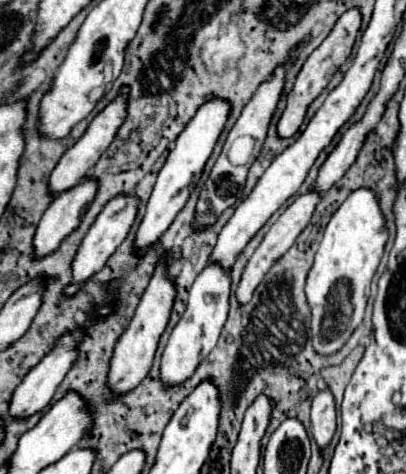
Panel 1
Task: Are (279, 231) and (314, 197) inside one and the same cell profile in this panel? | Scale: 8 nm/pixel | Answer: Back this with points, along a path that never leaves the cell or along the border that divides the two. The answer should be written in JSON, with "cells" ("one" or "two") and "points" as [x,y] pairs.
{"cells":"one","points":[[299,214]]}

